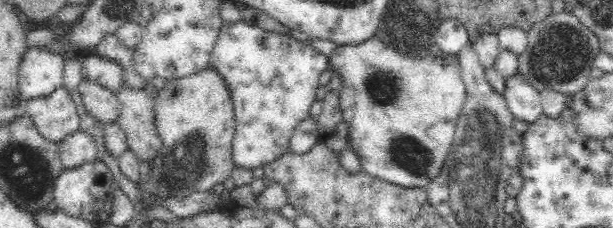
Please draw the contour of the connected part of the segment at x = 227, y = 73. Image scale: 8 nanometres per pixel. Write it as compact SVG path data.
M225 22L213 48L210 66L223 78L229 89L235 114L235 132L232 140L233 166L257 168L273 162L290 150L290 138L295 128L308 118L315 92L319 88L319 76L329 69L330 58L314 50L309 43L295 40L290 35L268 32L245 22Z

